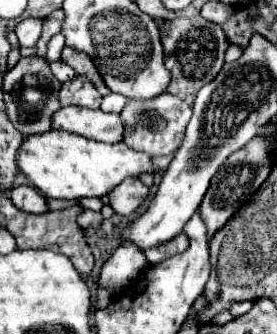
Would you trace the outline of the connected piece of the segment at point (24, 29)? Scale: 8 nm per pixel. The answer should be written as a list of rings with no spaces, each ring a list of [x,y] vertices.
[[[36,18],[22,20],[16,26],[16,36],[18,36],[20,46],[28,46],[28,48],[36,46],[36,42],[40,38],[40,32],[42,32],[42,20],[36,20]]]

